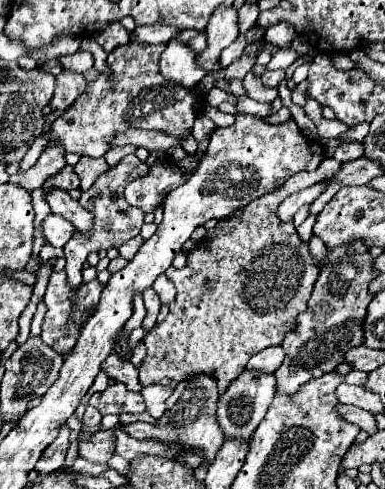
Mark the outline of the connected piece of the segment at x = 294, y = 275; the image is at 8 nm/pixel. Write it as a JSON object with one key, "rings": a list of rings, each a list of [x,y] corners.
{"rings":[[[326,158],[320,170],[294,174],[280,186],[280,190],[252,200],[240,216],[220,220],[216,224],[218,236],[202,240],[202,244],[198,244],[196,250],[188,254],[188,262],[184,268],[170,266],[170,270],[166,270],[166,276],[176,286],[176,298],[174,302],[170,302],[170,314],[144,338],[148,356],[140,368],[142,386],[162,384],[174,388],[178,382],[186,380],[192,374],[214,372],[218,380],[218,392],[224,394],[228,384],[238,378],[238,374],[246,368],[250,356],[268,346],[282,344],[284,336],[294,326],[296,314],[306,310],[306,302],[318,278],[318,266],[310,254],[308,242],[298,236],[294,224],[278,220],[276,206],[286,198],[288,190],[302,190],[320,180],[328,180],[338,174],[340,166],[342,162],[338,162],[336,158]]]}

